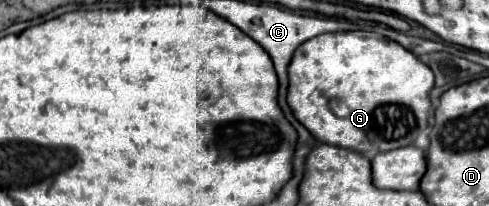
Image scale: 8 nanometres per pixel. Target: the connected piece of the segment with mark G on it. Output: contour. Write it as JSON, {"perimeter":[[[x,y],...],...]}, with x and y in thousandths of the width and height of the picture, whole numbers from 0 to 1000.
{"perimeter":[[[683,155],[646,175],[605,233],[589,320],[589,515],[601,573],[663,699],[724,738],[789,738],[838,709],[875,612],[875,447],[888,417],[883,340],[843,252],[769,155]]]}

